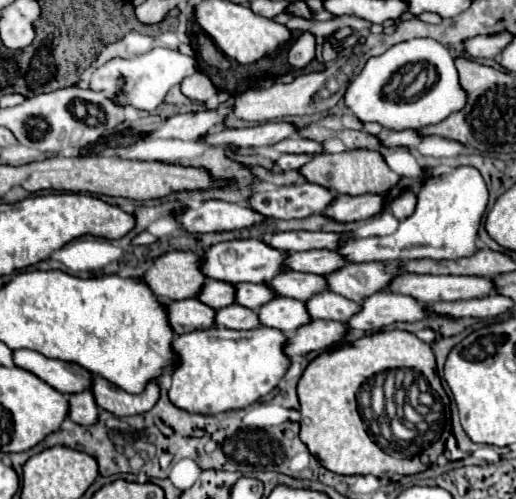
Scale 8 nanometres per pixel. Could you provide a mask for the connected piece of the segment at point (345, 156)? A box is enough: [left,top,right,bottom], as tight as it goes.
[300,148,400,196]

